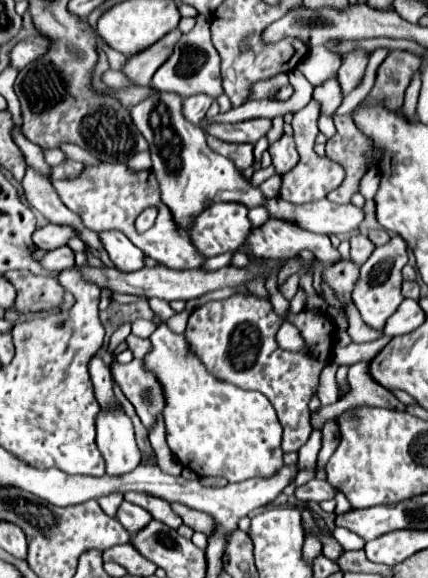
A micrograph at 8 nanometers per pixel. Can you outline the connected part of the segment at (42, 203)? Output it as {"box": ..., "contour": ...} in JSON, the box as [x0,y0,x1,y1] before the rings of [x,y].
{"box":[21,165,101,249],"contour":[[[27,165],[27,171],[25,171],[25,177],[23,177],[21,185],[25,189],[25,197],[27,197],[29,205],[35,207],[47,221],[57,223],[57,225],[71,225],[71,227],[79,229],[79,237],[89,247],[101,249],[101,241],[99,241],[97,233],[87,229],[81,223],[81,219],[63,205],[63,201],[59,199],[57,191],[53,189],[53,185],[47,177],[43,177],[39,171],[35,171],[33,167]]]}

